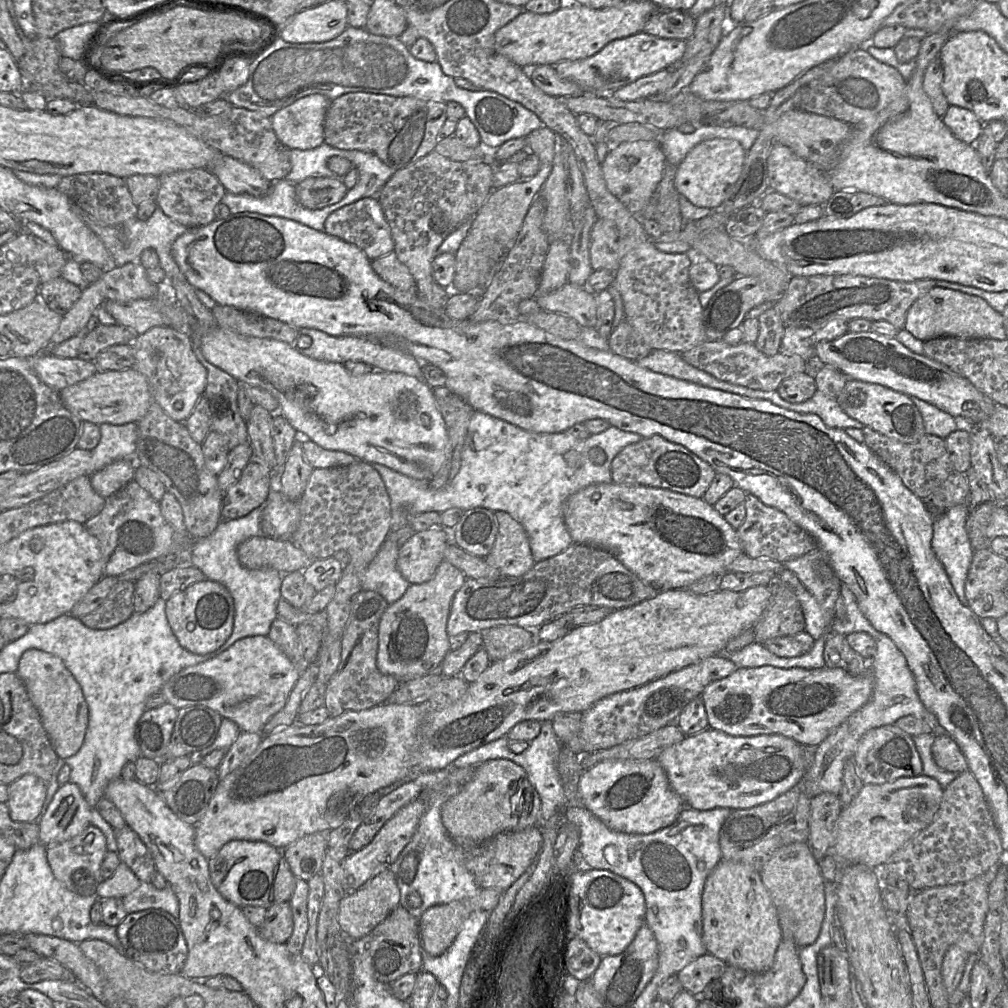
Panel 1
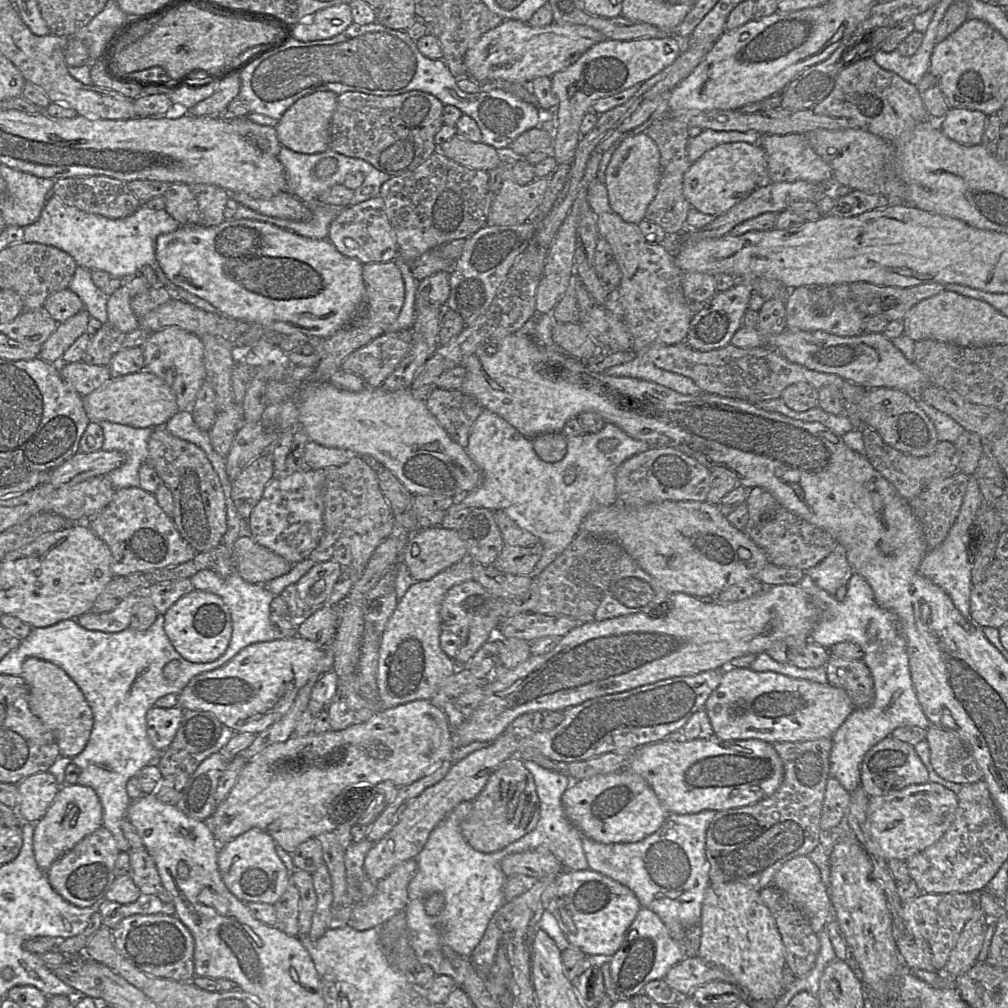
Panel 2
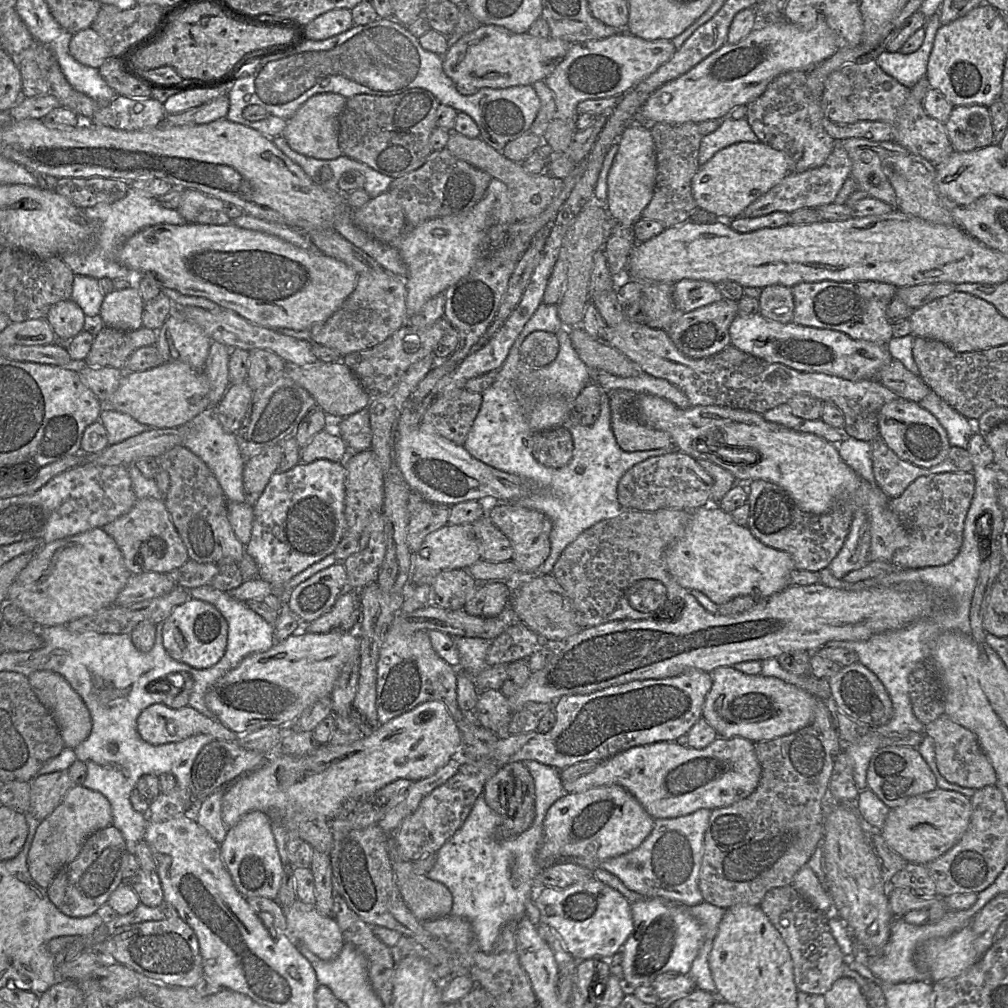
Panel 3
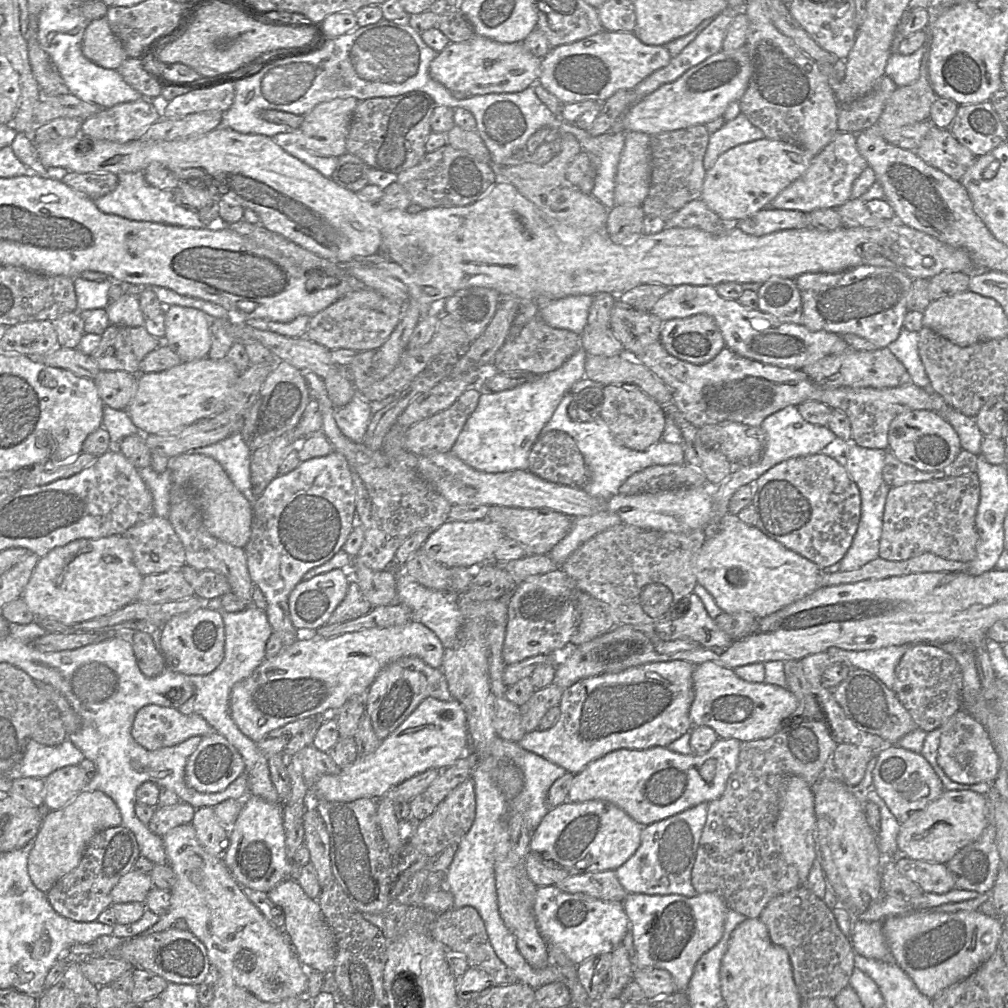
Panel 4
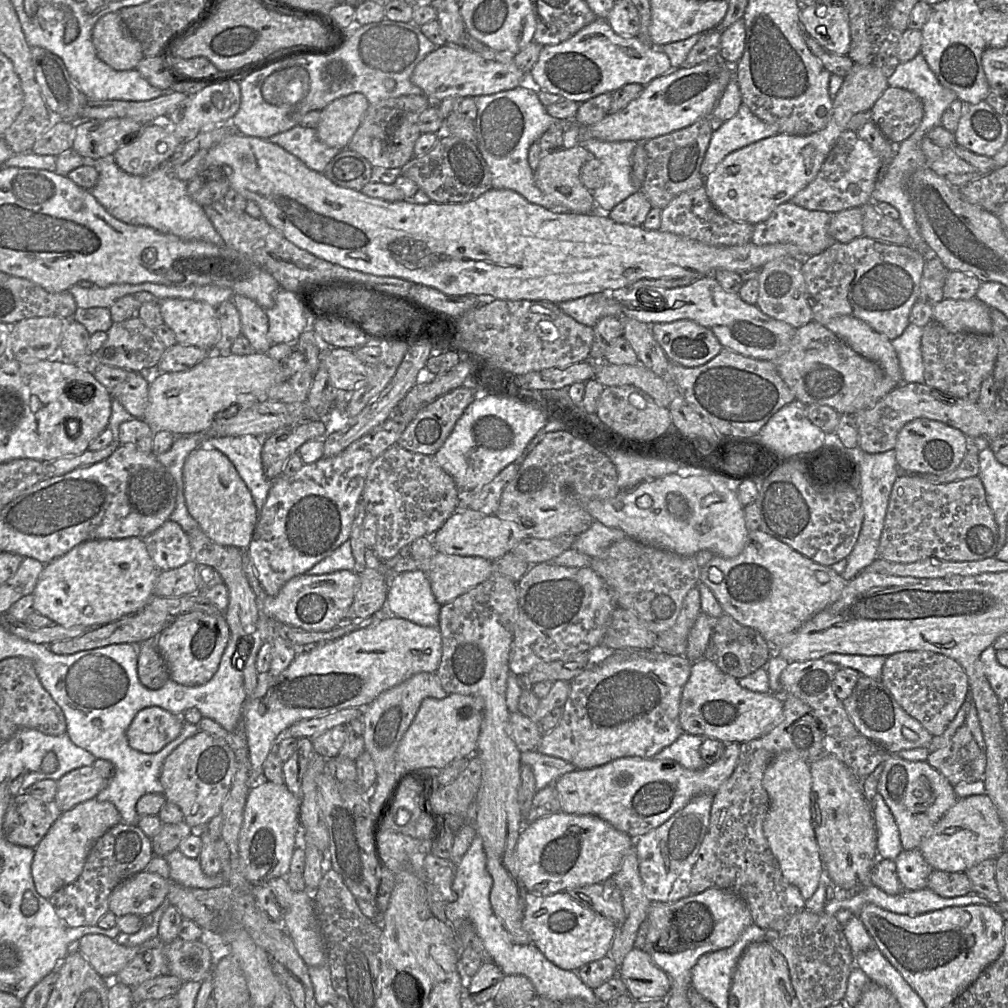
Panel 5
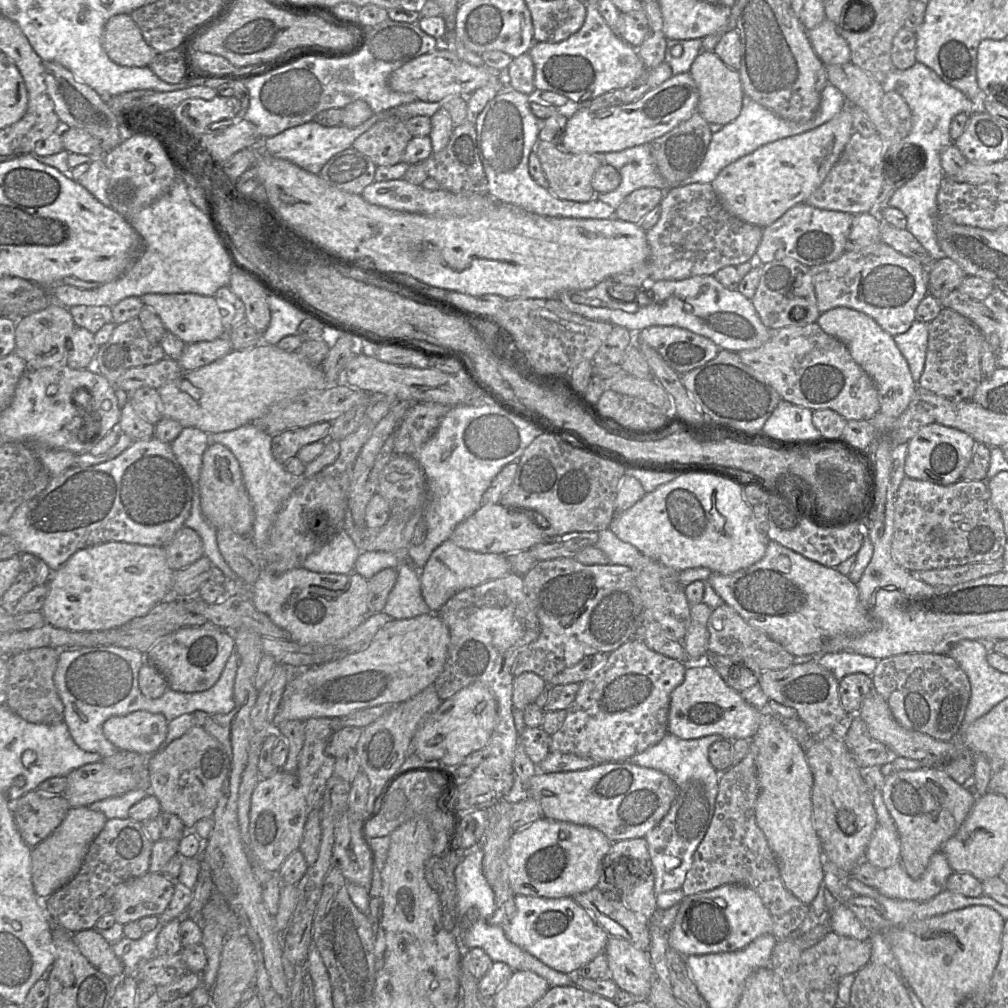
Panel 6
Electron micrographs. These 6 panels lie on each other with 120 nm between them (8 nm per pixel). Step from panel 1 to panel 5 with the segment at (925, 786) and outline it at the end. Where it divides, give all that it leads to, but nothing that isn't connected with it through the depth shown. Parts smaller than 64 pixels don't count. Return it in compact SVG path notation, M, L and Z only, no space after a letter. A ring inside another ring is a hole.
M987 794L958 798L933 829L923 838L918 850L934 870L966 872L987 859L995 859L1004 852L1005 828Z

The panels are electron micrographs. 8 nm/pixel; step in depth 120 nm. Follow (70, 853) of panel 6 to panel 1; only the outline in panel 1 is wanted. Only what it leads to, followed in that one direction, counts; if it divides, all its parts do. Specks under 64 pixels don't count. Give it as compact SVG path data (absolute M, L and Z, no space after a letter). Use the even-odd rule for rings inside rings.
M71 782L60 785L46 812L38 821L40 843L48 846L79 835L90 824L90 806L79 787Z

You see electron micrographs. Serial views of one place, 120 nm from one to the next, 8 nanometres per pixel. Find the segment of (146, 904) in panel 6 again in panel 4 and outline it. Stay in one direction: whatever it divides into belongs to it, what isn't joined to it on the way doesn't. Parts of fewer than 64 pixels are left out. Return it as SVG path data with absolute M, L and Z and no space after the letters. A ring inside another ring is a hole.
M131 870L124 874L111 891L113 903L144 903L153 883L149 874L138 873Z

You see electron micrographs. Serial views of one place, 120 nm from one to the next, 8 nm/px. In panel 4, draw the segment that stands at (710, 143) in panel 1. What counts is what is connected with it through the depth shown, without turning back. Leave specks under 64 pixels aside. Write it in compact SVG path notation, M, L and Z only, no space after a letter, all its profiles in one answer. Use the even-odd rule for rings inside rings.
M760 139L740 144L721 154L714 166L706 171L701 200L719 217L742 220L769 206L787 186L798 179L809 167L814 155L792 144L772 139Z

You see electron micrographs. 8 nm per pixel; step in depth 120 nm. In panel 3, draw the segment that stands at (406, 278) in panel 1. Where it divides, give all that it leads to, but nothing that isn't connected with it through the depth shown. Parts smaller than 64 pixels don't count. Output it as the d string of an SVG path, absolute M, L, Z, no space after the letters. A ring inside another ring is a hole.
M386 270L370 271L357 276L357 281L352 293L342 305L328 319L310 327L310 340L338 351L345 356L348 353L365 350L383 342L397 329L406 323L406 288L405 281Z

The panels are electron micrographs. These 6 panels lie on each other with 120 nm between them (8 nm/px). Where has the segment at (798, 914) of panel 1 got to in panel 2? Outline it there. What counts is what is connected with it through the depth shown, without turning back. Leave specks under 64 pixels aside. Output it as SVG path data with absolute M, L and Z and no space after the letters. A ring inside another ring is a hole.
M797 856L786 861L775 874L771 885L778 888L806 916L816 934L819 934L834 916L830 887L826 889L821 880L819 869L808 856Z

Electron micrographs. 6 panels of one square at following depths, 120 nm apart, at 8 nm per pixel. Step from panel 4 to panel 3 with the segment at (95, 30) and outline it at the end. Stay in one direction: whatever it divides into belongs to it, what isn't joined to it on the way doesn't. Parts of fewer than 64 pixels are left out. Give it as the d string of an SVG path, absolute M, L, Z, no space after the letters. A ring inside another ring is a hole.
M92 27L73 35L69 44L69 51L79 63L97 69L107 58L112 56L109 46Z

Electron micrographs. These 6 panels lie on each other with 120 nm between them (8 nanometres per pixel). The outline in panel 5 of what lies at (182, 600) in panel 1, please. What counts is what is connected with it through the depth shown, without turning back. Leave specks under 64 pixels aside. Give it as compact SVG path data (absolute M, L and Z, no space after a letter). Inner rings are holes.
M192 613L168 625L158 635L155 645L167 665L170 679L185 686L198 686L207 683L216 673L230 635L224 614Z

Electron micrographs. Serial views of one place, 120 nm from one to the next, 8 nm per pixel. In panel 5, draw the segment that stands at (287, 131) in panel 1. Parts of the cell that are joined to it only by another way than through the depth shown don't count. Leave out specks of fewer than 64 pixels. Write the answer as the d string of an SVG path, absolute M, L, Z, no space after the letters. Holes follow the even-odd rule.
M361 93L332 101L320 113L316 127L318 140L339 150L347 148L368 107L369 102Z

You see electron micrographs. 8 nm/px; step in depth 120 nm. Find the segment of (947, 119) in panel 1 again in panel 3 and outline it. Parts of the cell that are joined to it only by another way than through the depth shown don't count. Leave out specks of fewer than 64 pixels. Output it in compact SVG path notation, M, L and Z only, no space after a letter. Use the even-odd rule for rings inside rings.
M955 106L944 126L955 151L968 152L992 144L992 121L986 106Z

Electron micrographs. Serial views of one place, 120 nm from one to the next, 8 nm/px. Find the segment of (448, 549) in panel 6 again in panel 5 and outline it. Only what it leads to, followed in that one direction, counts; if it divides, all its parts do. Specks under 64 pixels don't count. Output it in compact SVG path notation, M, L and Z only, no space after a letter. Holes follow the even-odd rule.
M436 552L426 573L436 601L448 604L494 574L492 562L482 557Z

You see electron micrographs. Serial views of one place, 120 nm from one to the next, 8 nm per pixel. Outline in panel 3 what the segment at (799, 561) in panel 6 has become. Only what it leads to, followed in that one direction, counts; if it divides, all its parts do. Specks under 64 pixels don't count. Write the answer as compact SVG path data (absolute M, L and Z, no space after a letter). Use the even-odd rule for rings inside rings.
M718 505L691 511L685 534L668 548L665 562L681 587L700 591L718 606L738 596L767 599L791 586L791 574L796 569L789 554L761 543L747 526L738 525Z

